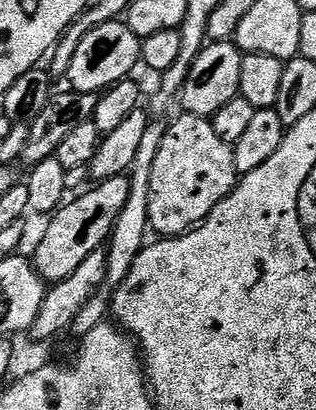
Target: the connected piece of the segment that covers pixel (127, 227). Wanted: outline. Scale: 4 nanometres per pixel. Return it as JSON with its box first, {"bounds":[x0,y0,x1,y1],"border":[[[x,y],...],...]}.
{"bounds":[106,122,167,289],"border":[[[148,122],[145,129],[145,138],[142,139],[137,149],[137,157],[133,161],[129,178],[131,188],[129,189],[129,201],[125,201],[125,209],[121,209],[121,217],[117,217],[115,228],[111,230],[111,237],[106,244],[107,253],[107,282],[108,288],[114,289],[125,281],[133,261],[142,253],[149,239],[149,177],[153,169],[153,161],[157,157],[157,149],[161,149],[161,141],[167,132],[167,123]]]}

